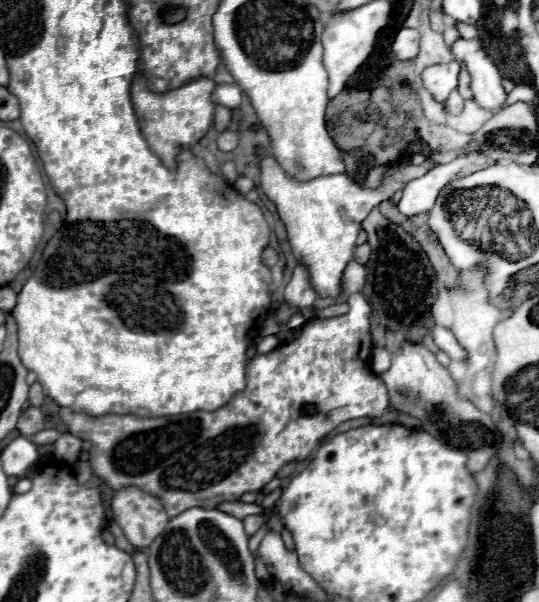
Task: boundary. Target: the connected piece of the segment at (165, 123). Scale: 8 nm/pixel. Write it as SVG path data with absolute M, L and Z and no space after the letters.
M143 72L135 74L131 84L131 100L133 100L133 108L137 114L141 132L149 148L163 160L167 168L175 166L175 156L181 148L191 148L209 130L209 124L213 120L213 108L215 108L215 102L211 100L213 88L215 88L215 82L211 78L199 76L197 80L191 80L189 84L183 84L175 90L155 94L149 90L149 84Z

